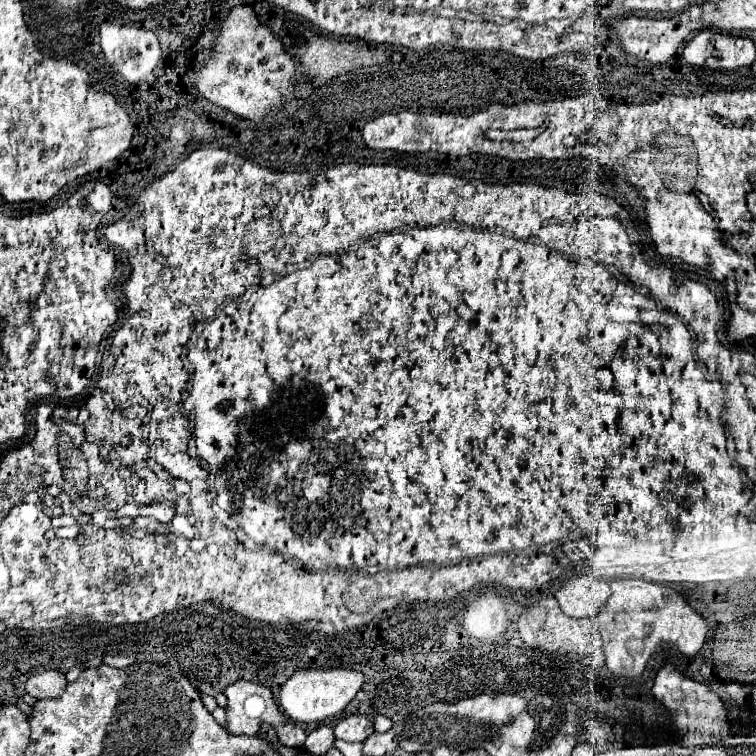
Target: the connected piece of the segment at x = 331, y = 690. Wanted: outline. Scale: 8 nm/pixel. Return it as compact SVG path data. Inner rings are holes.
M332 667L332 669L298 669L284 683L280 691L280 707L286 717L294 723L320 723L330 717L338 717L344 707L356 697L362 689L366 677L360 671Z

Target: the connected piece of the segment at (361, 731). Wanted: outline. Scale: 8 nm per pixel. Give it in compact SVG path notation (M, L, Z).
M350 715L334 727L334 735L344 741L364 741L374 733L374 725L366 715Z

